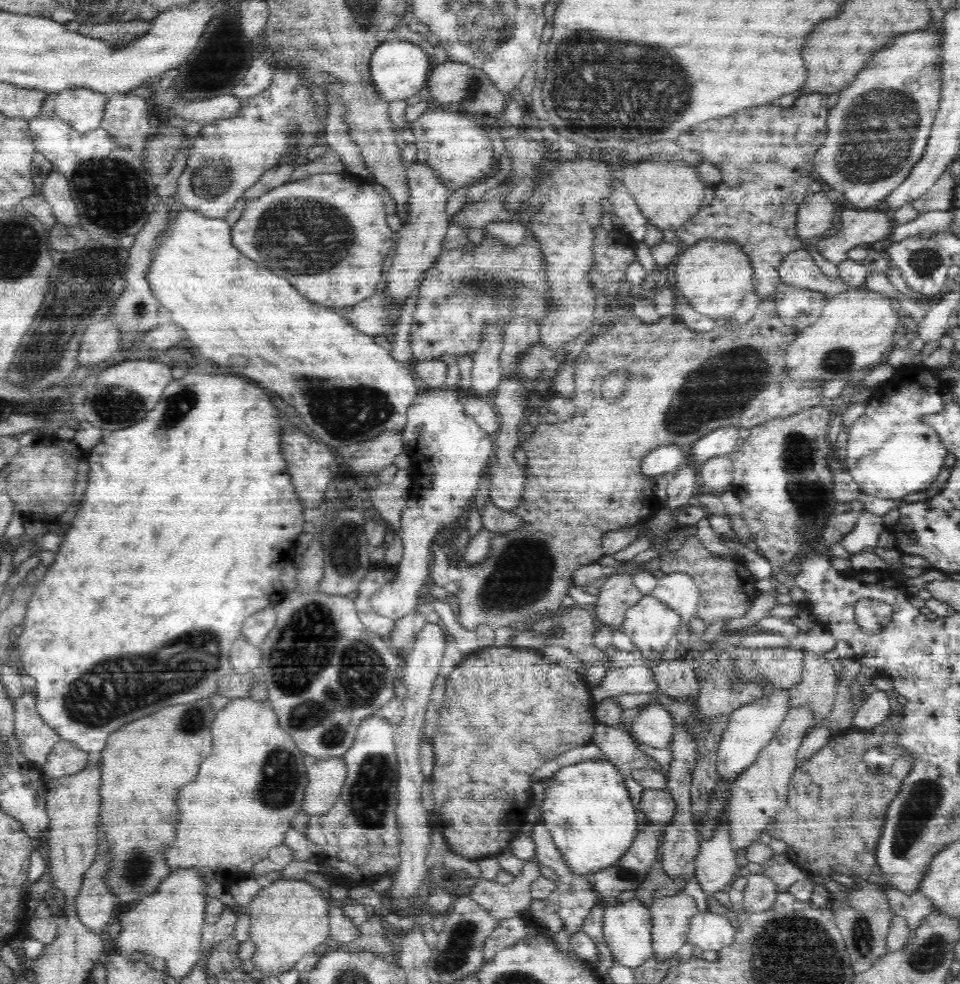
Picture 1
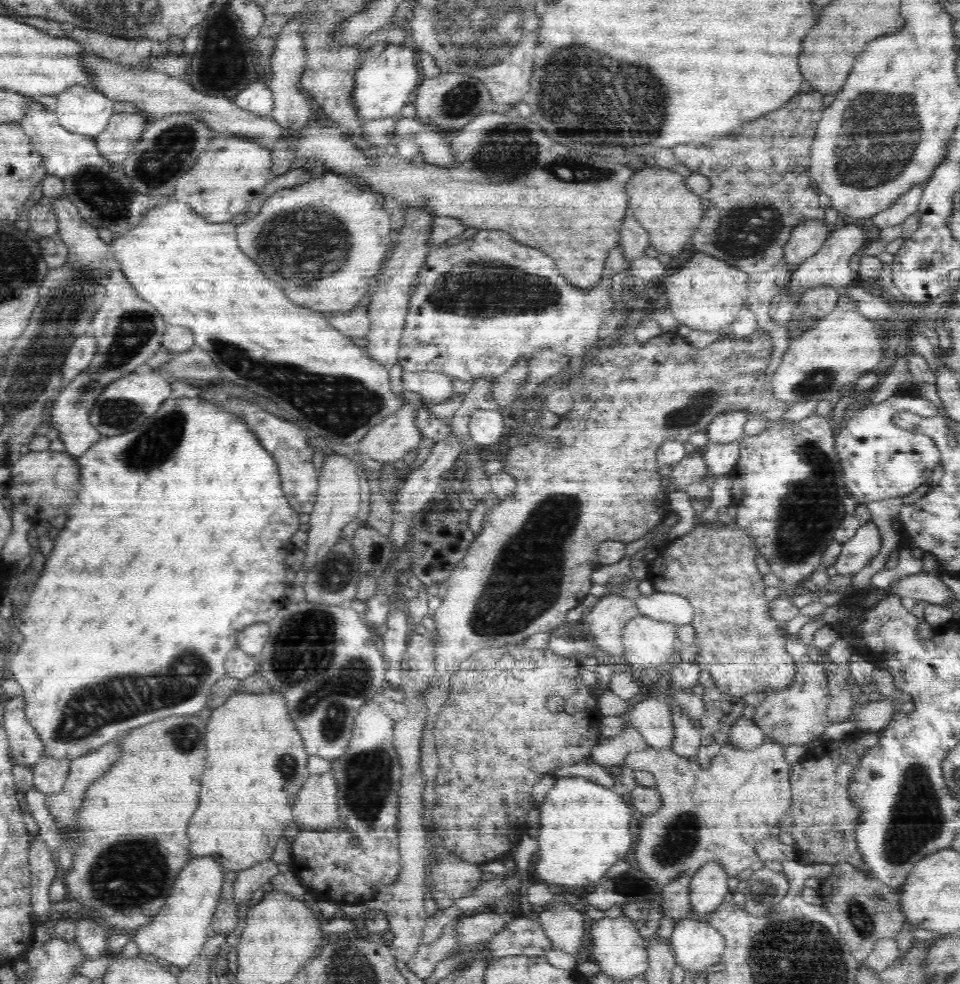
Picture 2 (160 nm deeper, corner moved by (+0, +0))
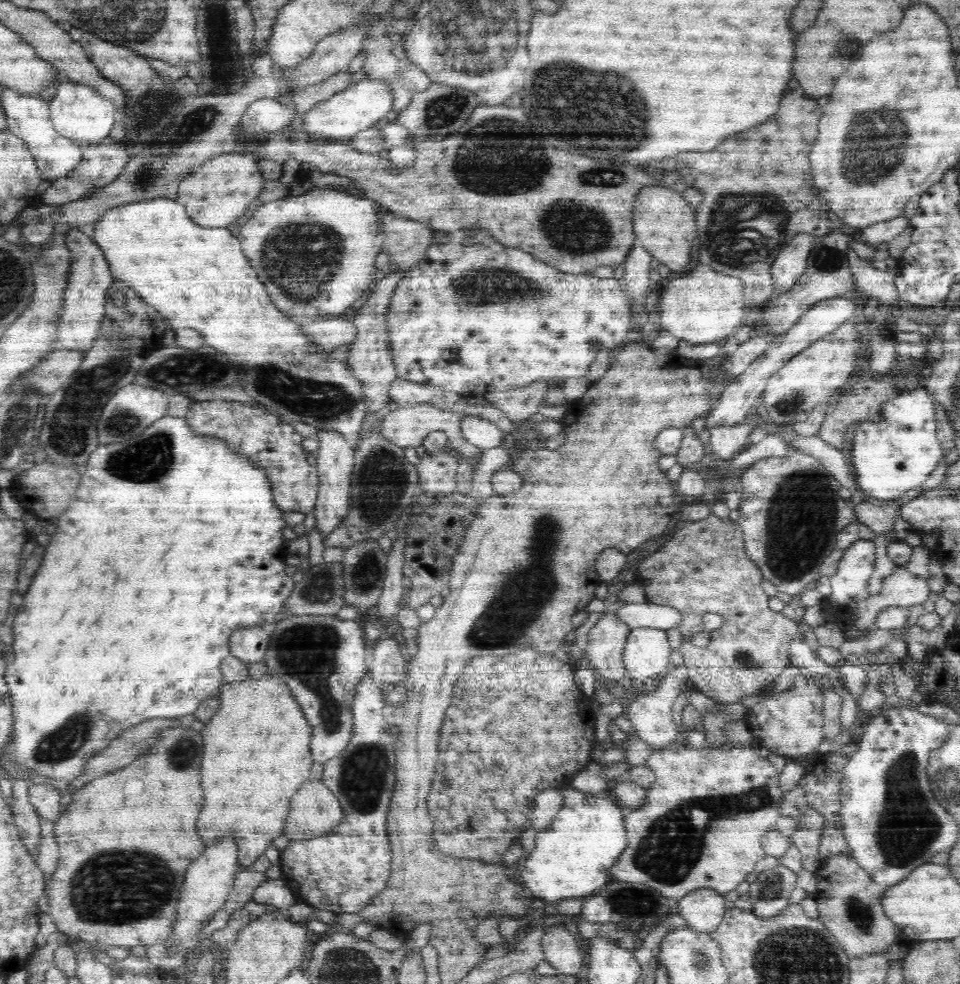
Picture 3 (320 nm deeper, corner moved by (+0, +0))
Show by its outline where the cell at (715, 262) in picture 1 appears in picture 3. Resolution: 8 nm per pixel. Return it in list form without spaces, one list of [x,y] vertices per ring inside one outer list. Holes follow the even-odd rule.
[[[700,263],[694,269],[689,269],[679,275],[671,275],[662,284],[662,289],[656,302],[661,318],[660,328],[668,330],[679,341],[683,340],[684,342],[690,342],[690,344],[716,345],[719,340],[736,334],[736,330],[744,323],[745,298],[743,282],[740,278],[716,272],[707,264]]]

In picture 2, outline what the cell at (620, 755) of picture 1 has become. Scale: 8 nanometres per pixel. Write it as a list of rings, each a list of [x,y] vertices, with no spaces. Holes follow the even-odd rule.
[[[765,740],[764,744],[761,744],[754,750],[742,750],[738,749],[738,747],[734,747],[734,745],[726,744],[722,746],[720,752],[712,759],[712,762],[707,769],[700,766],[696,757],[684,758],[674,753],[671,748],[655,749],[654,747],[648,746],[642,751],[637,750],[636,752],[628,752],[626,758],[624,758],[623,766],[630,767],[634,771],[644,770],[651,772],[655,778],[654,787],[659,792],[661,798],[661,807],[657,811],[654,811],[649,815],[636,816],[634,831],[638,834],[638,840],[636,841],[636,846],[633,846],[629,854],[633,866],[636,867],[640,873],[644,873],[646,877],[654,880],[659,888],[664,884],[668,884],[668,882],[672,882],[672,880],[676,880],[678,876],[687,875],[692,877],[696,875],[698,869],[702,869],[704,866],[711,864],[714,860],[720,862],[720,865],[722,865],[722,869],[726,871],[728,878],[734,878],[734,876],[738,876],[742,871],[750,869],[752,864],[759,859],[758,855],[756,855],[756,843],[770,835],[770,828],[778,826],[780,817],[784,816],[788,807],[792,804],[793,798],[791,797],[790,786],[791,766],[784,758],[784,749],[784,746],[781,746],[781,744],[778,744],[773,740]]]

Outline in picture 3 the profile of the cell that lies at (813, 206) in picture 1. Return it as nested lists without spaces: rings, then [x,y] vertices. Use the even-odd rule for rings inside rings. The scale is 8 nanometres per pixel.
[[[796,234],[795,238],[776,256],[770,272],[774,294],[784,294],[796,284],[798,277],[806,270],[807,260],[818,237],[811,234]]]

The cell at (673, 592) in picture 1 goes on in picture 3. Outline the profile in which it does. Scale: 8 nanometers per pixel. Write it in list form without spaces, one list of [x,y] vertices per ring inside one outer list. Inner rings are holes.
[[[646,602],[620,606],[615,614],[630,630],[652,628],[666,631],[678,626],[684,618],[674,607]]]

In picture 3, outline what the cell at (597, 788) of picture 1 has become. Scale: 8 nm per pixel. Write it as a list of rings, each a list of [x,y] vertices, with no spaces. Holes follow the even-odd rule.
[[[569,783],[560,791],[564,793],[564,806],[553,817],[548,828],[535,836],[535,847],[523,858],[519,870],[521,884],[527,893],[534,898],[556,903],[566,898],[587,898],[604,888],[610,880],[610,868],[616,864],[627,845],[624,826],[626,810],[610,794],[576,790]]]

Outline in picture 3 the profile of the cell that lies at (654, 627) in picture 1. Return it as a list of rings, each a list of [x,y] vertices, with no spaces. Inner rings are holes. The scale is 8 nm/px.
[[[652,628],[631,630],[623,652],[624,667],[627,672],[628,687],[636,696],[647,696],[656,691],[659,684],[677,667],[671,661],[673,649],[670,647],[666,631]]]

